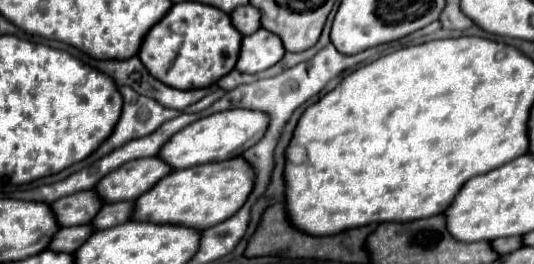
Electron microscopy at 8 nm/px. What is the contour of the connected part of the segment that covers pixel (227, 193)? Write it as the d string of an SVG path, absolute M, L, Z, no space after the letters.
M227 159L219 163L205 163L181 171L169 173L165 181L159 181L149 193L137 197L137 213L133 213L133 221L147 221L159 225L185 225L197 231L207 229L209 225L217 225L217 221L225 221L249 197L253 189L253 169L249 169L247 161Z

